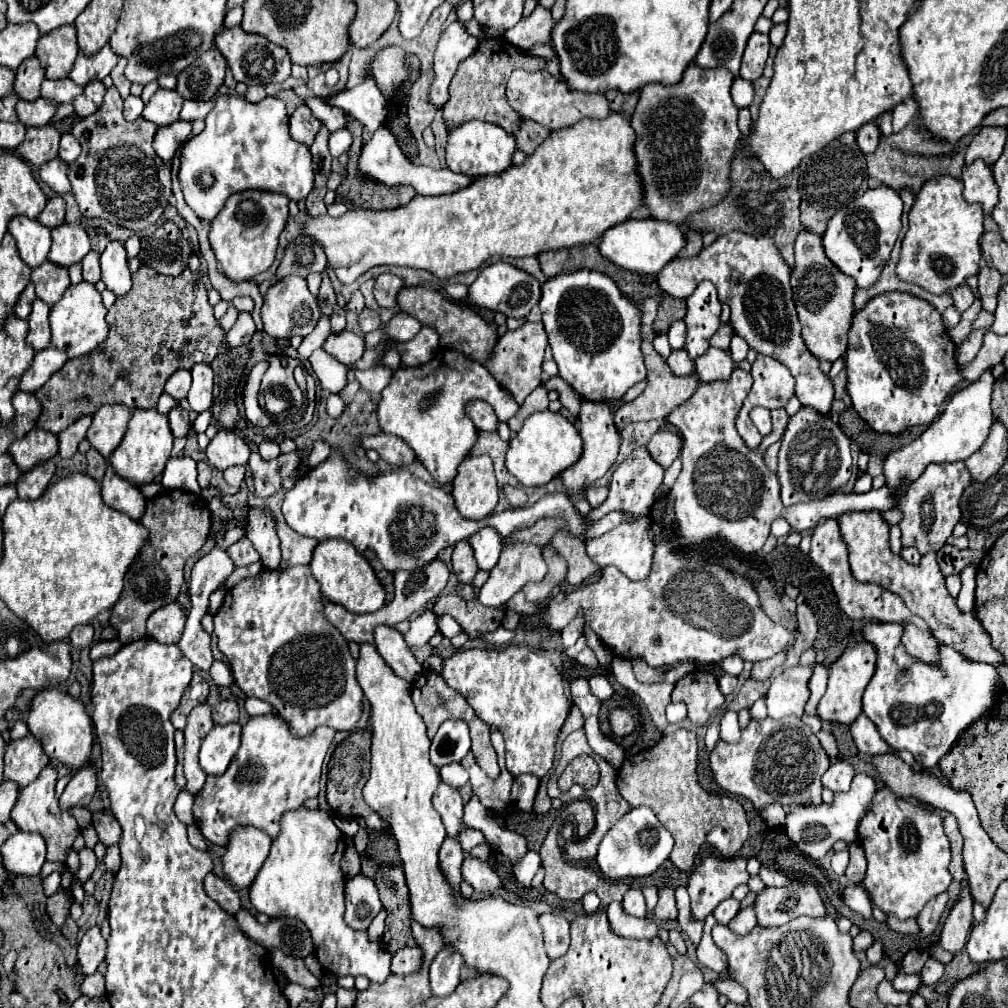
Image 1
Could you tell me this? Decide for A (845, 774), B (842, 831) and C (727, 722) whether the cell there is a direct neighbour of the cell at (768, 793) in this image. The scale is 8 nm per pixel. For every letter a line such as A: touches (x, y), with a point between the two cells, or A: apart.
A: touches (824, 773)
B: touches (806, 805)
C: touches (736, 741)

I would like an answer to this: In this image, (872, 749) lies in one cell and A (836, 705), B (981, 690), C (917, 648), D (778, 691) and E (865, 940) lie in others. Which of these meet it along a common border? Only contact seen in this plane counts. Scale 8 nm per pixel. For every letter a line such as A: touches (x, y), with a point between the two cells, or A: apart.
A: touches (855, 719)
B: touches (878, 731)
C: apart
D: apart
E: apart

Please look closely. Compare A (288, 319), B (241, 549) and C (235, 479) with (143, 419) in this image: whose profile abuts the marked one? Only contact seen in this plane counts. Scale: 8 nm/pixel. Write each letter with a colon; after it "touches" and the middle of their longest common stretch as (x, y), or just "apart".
A: apart
B: apart
C: apart

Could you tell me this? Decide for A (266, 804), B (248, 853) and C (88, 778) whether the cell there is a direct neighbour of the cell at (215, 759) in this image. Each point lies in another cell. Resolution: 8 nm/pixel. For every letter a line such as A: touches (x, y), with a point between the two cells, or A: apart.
A: touches (232, 757)
B: apart
C: apart

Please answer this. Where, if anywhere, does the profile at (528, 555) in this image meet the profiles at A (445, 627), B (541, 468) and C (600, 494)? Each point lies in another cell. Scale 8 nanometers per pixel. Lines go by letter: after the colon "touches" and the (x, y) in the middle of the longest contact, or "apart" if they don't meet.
A: apart
B: apart
C: apart

